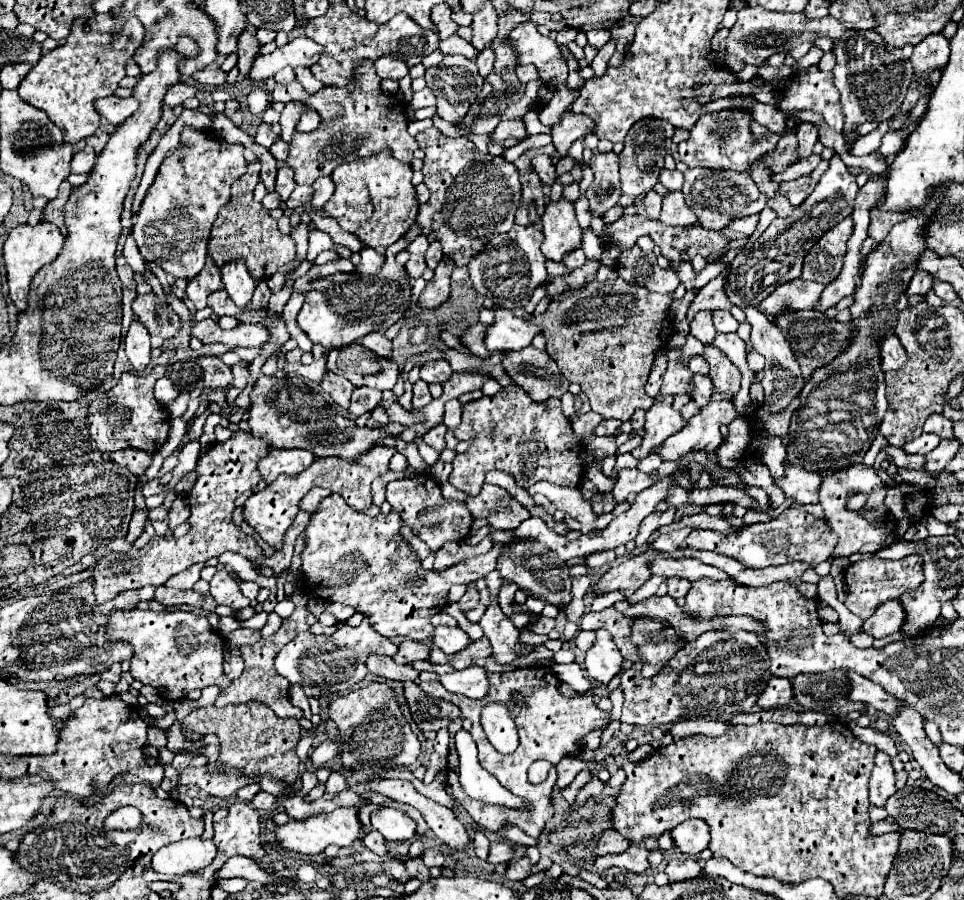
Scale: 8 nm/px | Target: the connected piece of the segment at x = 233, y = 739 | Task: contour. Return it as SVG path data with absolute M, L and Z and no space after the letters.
M260 702L196 708L182 720L180 730L216 734L220 740L220 756L216 760L218 766L232 766L248 778L268 774L284 784L294 784L298 778L298 756L294 748L300 736L300 726L296 718L280 718Z

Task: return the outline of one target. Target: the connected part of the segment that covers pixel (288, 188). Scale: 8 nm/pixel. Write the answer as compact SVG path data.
M282 166L278 170L278 178L276 178L276 186L274 190L282 196L282 200L288 200L290 192L296 188L296 180L294 180L294 174L292 174L292 168L288 166Z

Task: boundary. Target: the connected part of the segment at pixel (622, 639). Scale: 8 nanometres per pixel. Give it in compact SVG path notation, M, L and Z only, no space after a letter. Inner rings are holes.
M606 608L602 612L588 612L582 616L582 620L580 620L580 626L584 626L584 630L606 628L612 634L622 656L632 662L638 660L636 644L632 644L632 640L630 640L630 618L622 616L614 608ZM582 620L584 620L584 624L582 624Z

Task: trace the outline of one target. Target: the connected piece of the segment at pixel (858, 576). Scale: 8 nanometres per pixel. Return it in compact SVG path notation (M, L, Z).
M906 556L898 562L876 562L876 560L860 560L860 562L854 562L848 566L846 570L846 586L848 586L848 596L846 596L846 608L860 616L862 620L870 618L874 614L874 608L886 600L892 600L892 598L900 598L906 590L912 590L912 588L918 588L920 582L924 580L924 574L922 574L922 564L918 562L918 556Z

